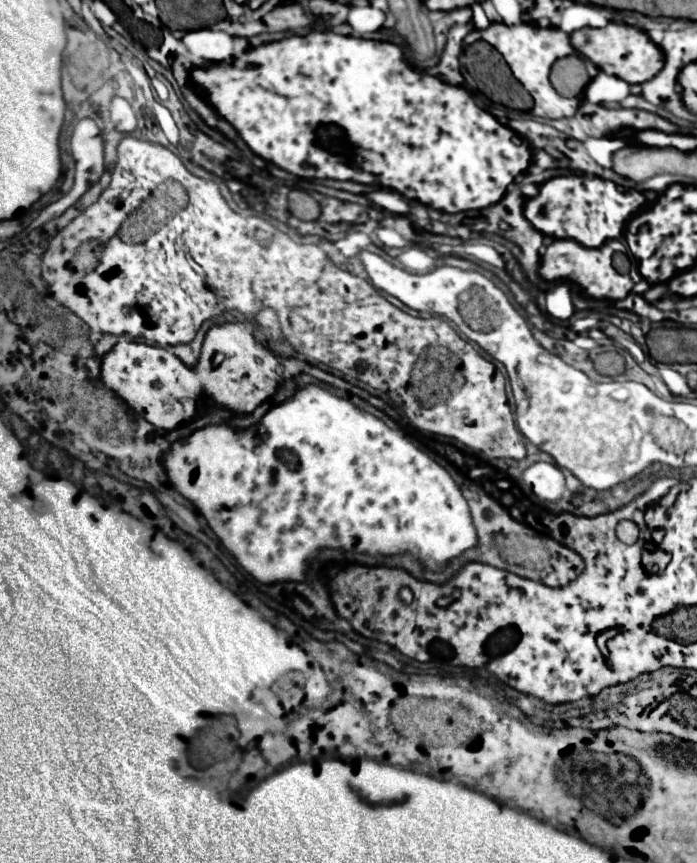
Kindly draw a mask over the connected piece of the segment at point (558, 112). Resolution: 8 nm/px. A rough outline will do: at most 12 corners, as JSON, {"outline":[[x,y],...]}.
{"outline":[[490,23],[480,39],[502,53],[534,99],[532,115],[572,117],[580,101],[548,79],[574,53],[560,29]]}

